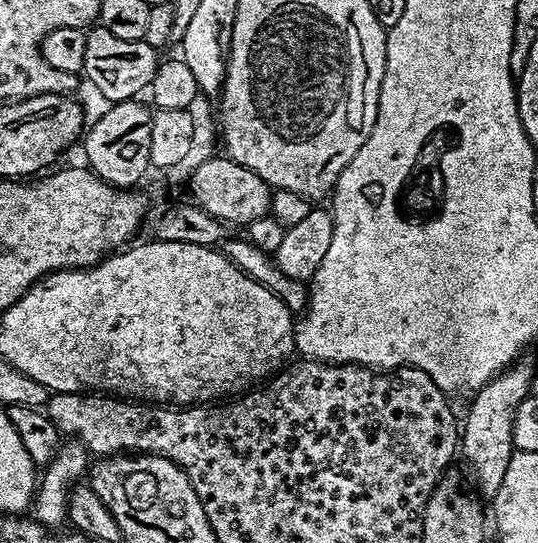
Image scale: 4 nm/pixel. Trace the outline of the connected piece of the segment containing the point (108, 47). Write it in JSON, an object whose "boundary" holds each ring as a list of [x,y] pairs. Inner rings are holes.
{"boundary":[[[94,25],[86,31],[84,45],[84,65],[81,74],[110,103],[119,103],[125,99],[138,99],[149,88],[152,77],[160,62],[159,48],[148,45],[145,39],[124,41],[108,33],[101,25]]]}

